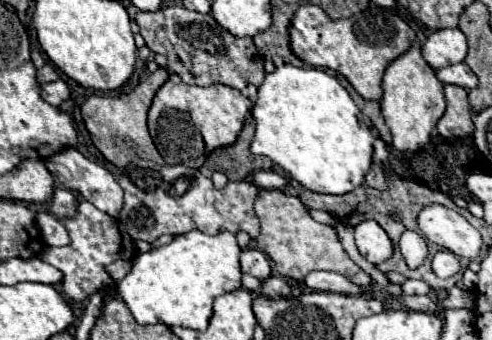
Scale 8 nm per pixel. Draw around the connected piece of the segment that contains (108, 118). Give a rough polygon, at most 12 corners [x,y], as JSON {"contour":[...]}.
{"contour":[[147,74],[131,92],[93,94],[81,108],[99,152],[117,168],[165,164],[147,112],[169,78]]}

